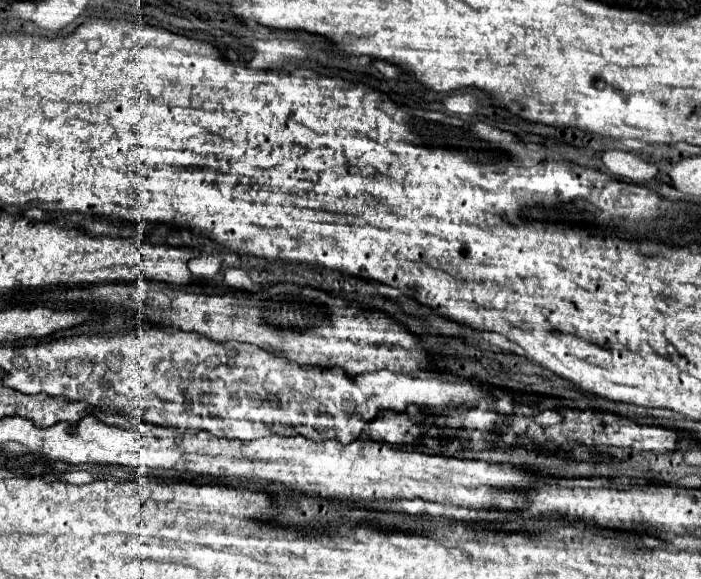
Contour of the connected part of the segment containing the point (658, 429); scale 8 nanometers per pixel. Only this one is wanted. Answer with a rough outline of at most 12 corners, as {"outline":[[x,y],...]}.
{"outline":[[647,427],[645,451],[671,451],[681,435],[671,427]]}

